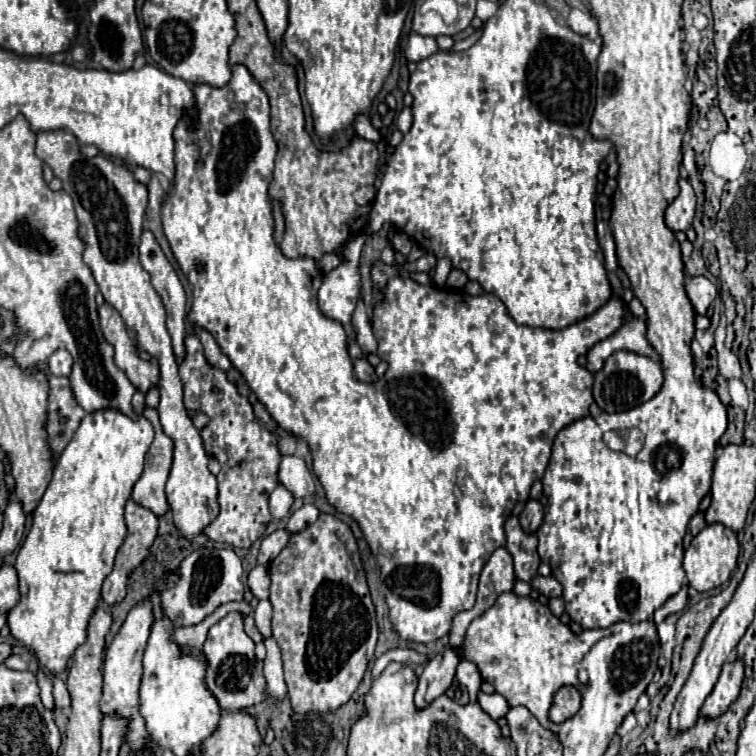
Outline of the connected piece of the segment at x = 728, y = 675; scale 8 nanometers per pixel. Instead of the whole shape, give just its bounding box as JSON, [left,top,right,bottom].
[702,660,744,718]

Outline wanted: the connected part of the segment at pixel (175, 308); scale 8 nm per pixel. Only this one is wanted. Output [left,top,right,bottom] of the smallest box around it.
[140,232,186,364]

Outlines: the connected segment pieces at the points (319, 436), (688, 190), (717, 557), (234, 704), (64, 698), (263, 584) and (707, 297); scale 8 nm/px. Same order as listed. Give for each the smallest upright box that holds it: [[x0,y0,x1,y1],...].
[[162,66,628,642],[666,180,696,232],[684,524,738,592],[204,612,270,710],[54,678,70,708],[248,564,270,599],[686,276,718,314]]

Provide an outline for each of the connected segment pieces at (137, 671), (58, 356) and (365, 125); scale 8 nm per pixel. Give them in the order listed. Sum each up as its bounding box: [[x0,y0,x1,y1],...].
[[100,594,154,752],[48,350,72,376],[354,114,380,142]]

